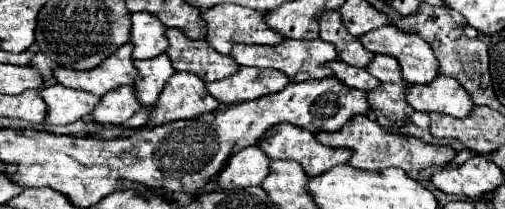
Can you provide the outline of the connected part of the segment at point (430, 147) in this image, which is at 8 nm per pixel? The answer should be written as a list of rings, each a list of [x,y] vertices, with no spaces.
[[[354,116],[338,132],[332,132],[332,134],[330,132],[318,132],[314,136],[324,146],[352,150],[348,164],[358,168],[358,170],[384,170],[384,168],[396,166],[396,168],[402,168],[406,174],[410,174],[410,170],[424,170],[428,166],[446,166],[456,156],[456,152],[448,146],[428,144],[428,142],[422,142],[414,136],[390,134],[378,122],[370,120],[368,116]]]

